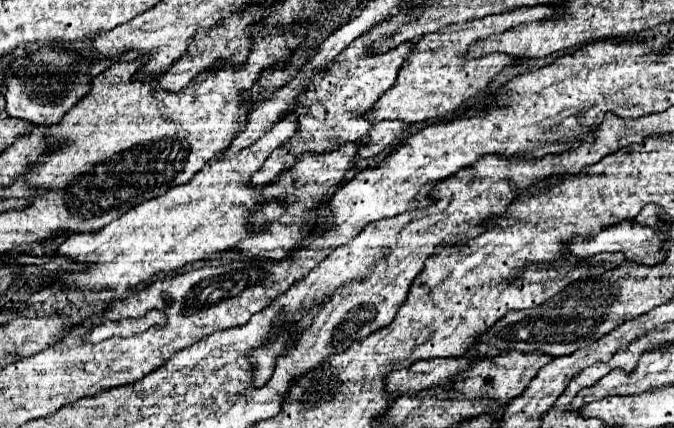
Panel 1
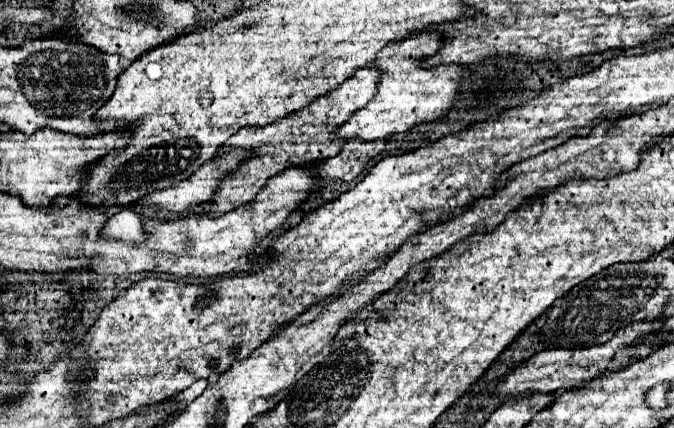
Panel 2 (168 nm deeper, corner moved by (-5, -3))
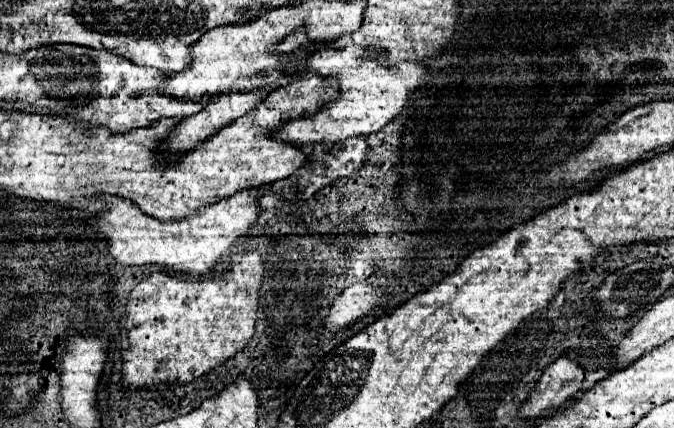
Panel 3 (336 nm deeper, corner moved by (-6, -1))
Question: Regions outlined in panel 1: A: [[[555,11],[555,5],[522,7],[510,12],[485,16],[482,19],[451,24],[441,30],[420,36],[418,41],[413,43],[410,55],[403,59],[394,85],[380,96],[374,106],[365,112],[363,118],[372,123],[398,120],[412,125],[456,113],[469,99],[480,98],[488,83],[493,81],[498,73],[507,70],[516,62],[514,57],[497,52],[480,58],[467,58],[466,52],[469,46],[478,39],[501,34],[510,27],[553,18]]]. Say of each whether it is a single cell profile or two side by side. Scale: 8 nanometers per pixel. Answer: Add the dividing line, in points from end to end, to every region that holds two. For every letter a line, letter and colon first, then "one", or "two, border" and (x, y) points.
A: one

